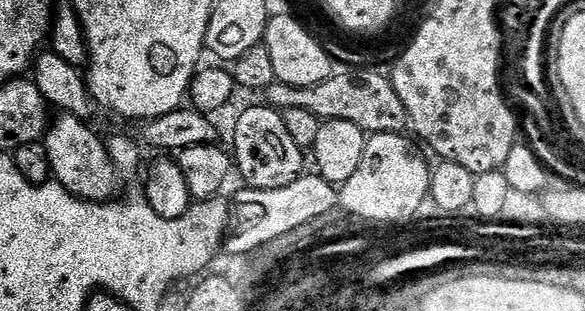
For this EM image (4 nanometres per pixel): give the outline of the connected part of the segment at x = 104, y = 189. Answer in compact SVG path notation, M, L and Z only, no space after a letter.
M60 114L44 132L42 144L46 148L46 156L50 160L52 178L60 187L84 202L101 204L113 201L116 194L116 177L118 171L108 154L105 139L100 139L88 127L89 123L73 114Z

